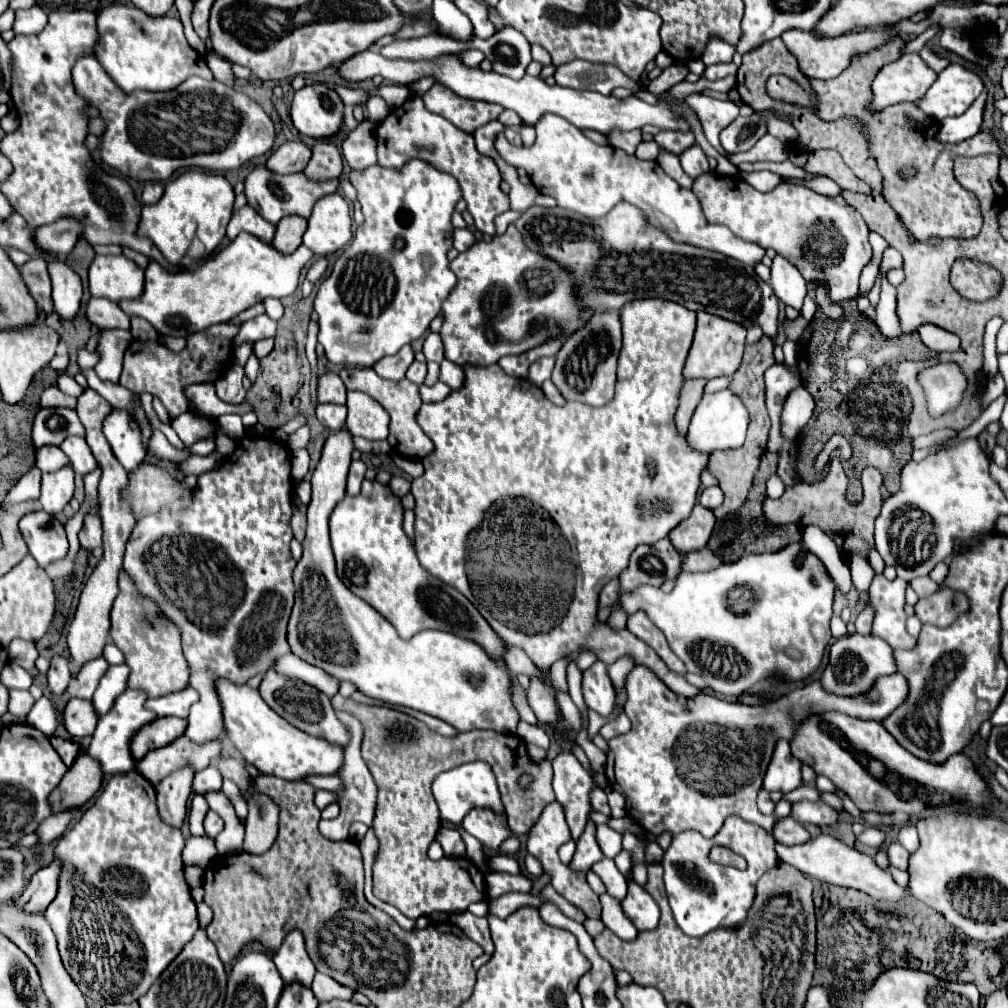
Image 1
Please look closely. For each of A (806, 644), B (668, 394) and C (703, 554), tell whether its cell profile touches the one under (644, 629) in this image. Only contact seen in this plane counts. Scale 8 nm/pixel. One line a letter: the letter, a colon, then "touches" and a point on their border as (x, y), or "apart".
A: touches (651, 621)
B: touches (655, 652)
C: apart

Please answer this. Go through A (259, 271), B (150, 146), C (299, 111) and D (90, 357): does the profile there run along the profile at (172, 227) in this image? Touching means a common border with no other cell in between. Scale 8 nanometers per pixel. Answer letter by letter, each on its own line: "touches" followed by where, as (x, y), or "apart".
A: touches (199, 262)
B: touches (210, 171)
C: apart
D: apart

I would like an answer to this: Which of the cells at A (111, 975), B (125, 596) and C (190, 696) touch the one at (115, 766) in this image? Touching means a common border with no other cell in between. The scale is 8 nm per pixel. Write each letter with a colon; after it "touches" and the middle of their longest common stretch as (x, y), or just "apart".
A: touches (121, 773)
B: touches (139, 689)
C: touches (149, 708)

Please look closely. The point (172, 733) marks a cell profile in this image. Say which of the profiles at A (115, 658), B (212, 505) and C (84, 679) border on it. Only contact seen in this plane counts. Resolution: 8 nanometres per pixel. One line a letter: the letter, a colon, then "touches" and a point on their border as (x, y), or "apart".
A: apart
B: touches (187, 725)
C: apart

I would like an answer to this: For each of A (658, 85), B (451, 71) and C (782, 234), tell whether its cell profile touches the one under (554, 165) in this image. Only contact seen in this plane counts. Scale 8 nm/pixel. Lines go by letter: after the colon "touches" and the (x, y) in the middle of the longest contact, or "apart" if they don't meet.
A: apart
B: touches (562, 118)
C: touches (723, 224)

